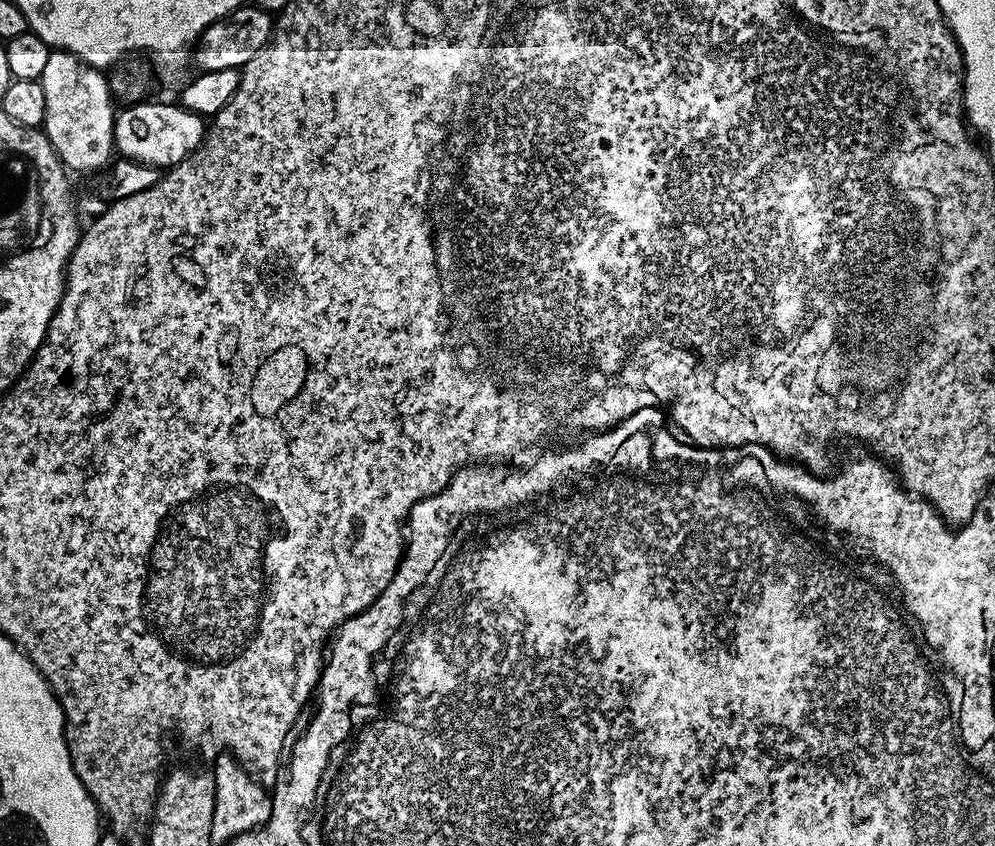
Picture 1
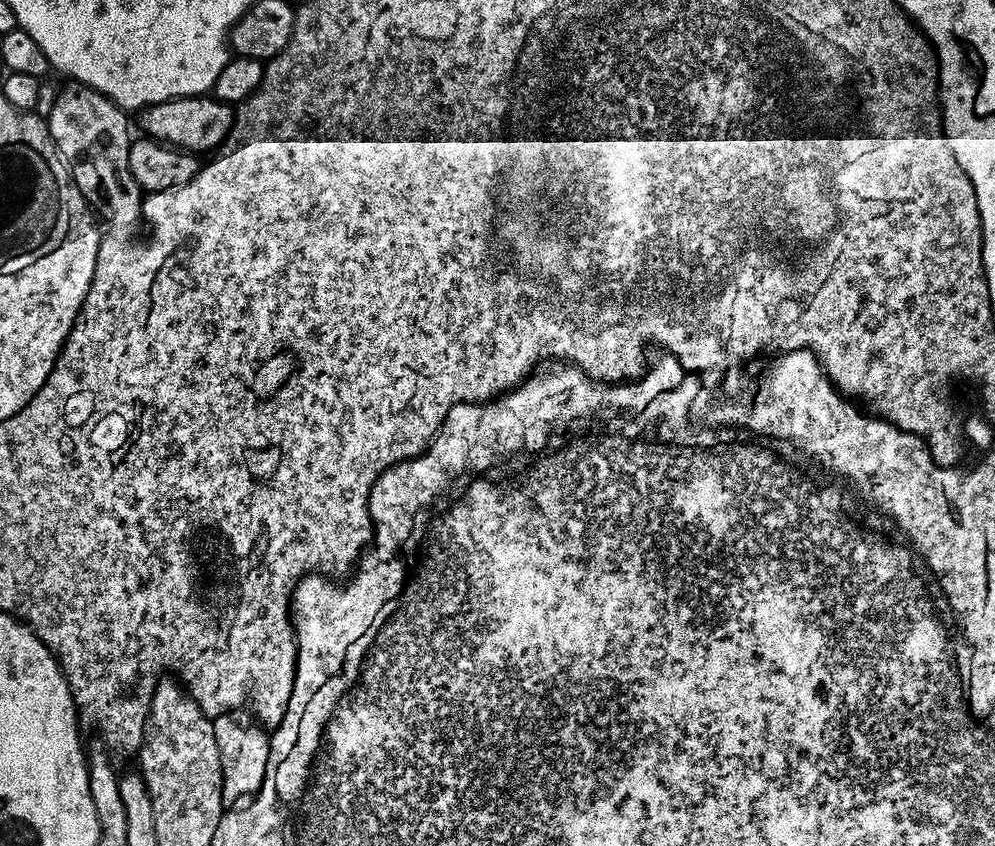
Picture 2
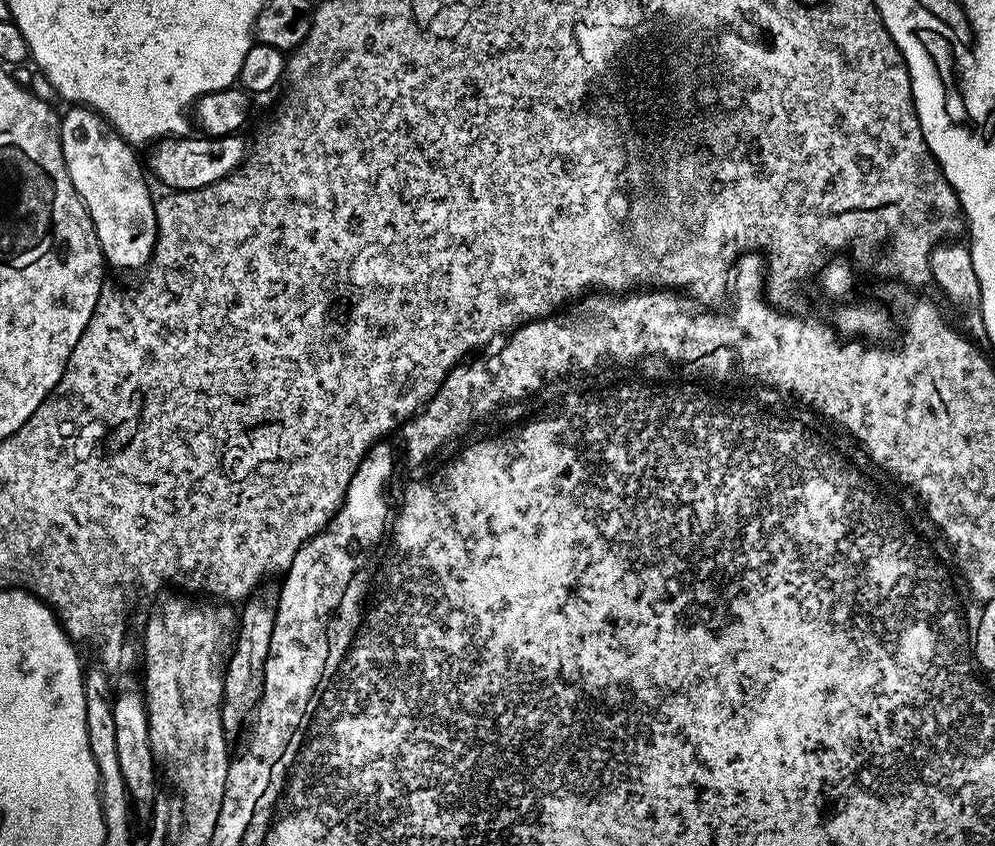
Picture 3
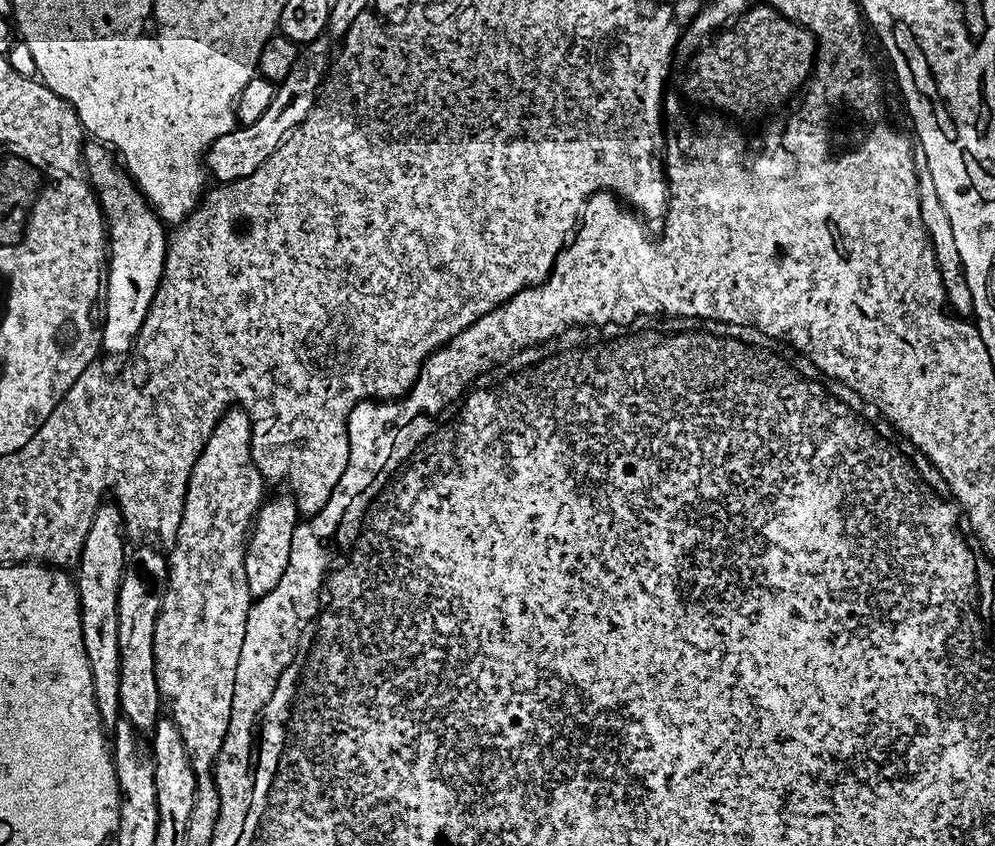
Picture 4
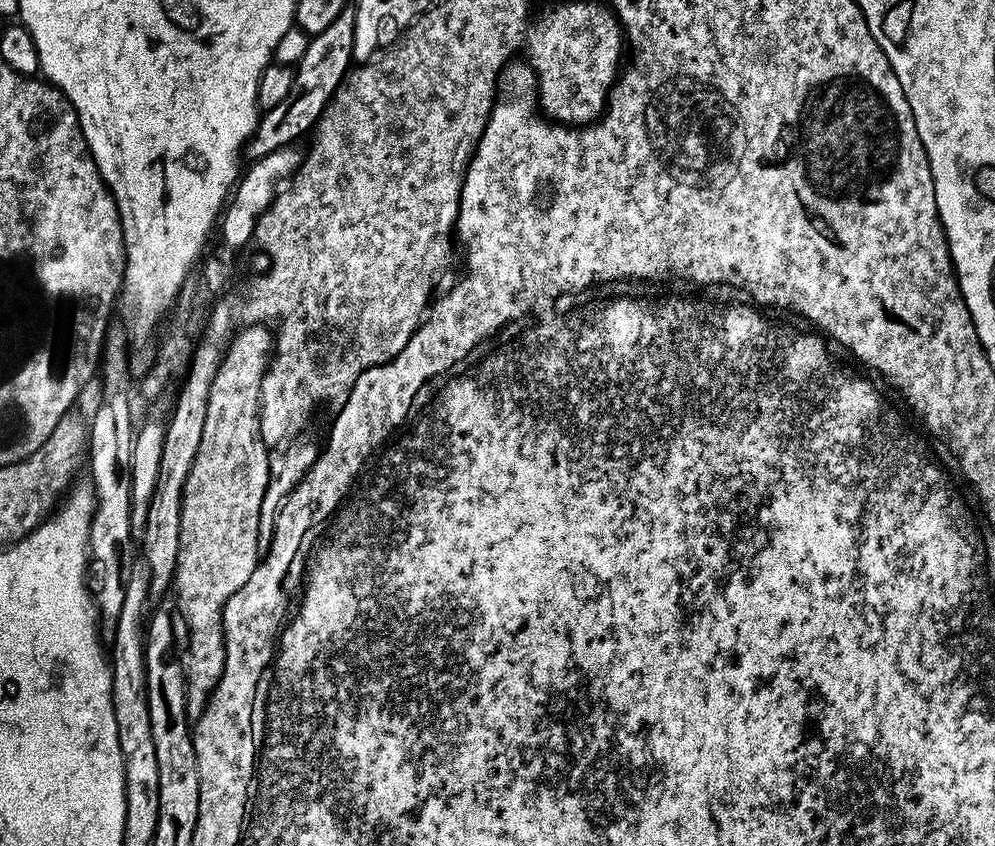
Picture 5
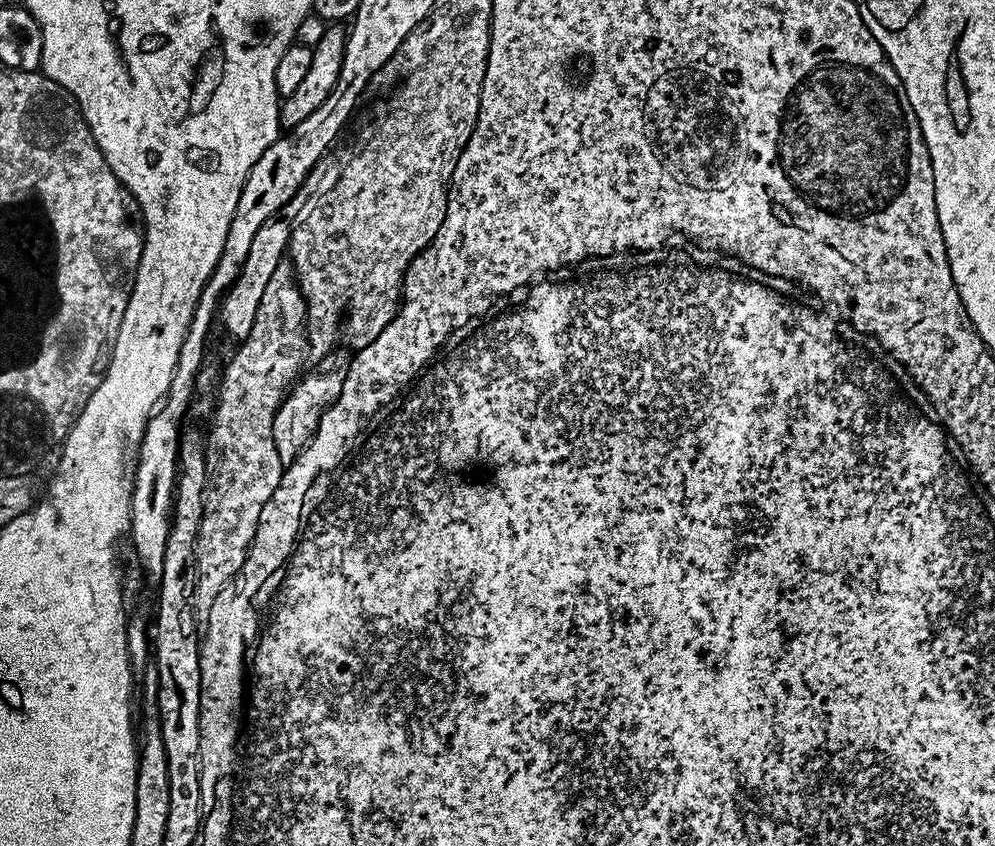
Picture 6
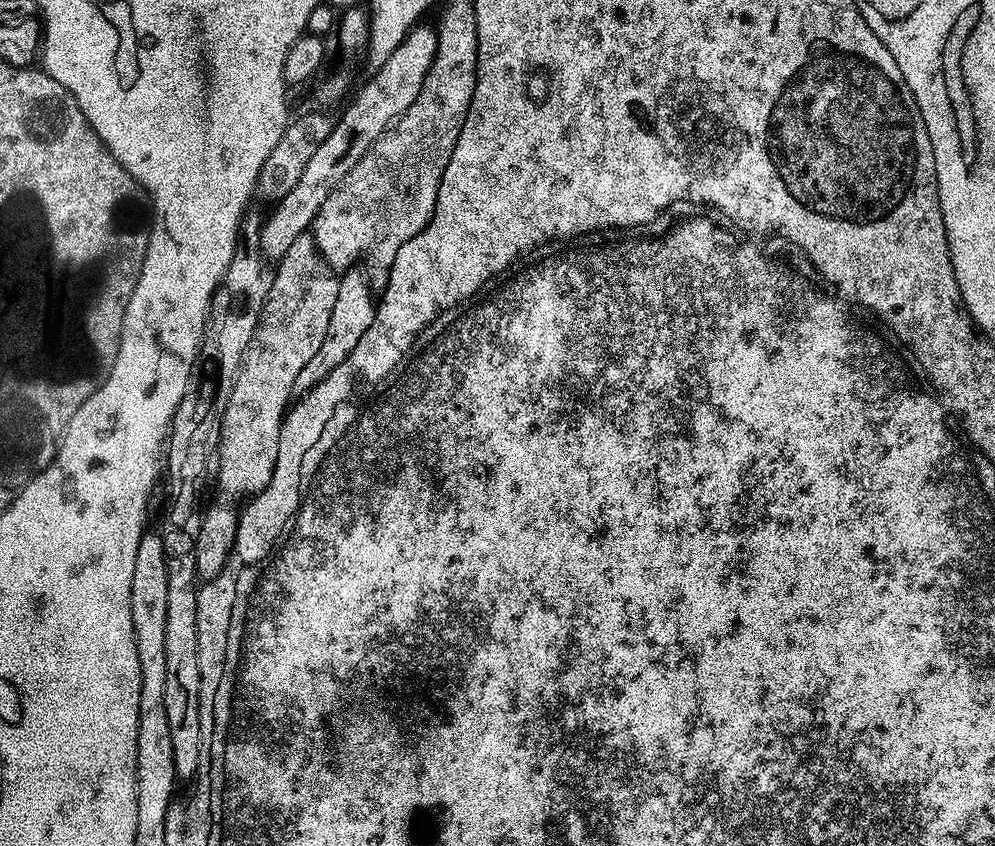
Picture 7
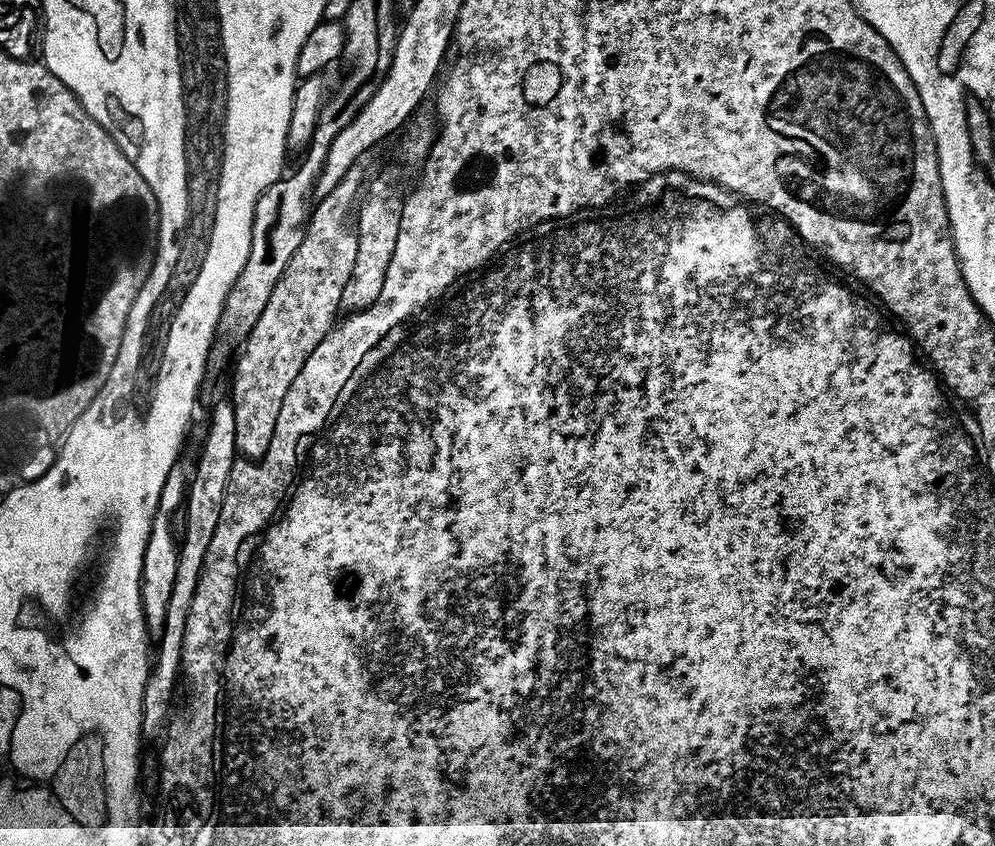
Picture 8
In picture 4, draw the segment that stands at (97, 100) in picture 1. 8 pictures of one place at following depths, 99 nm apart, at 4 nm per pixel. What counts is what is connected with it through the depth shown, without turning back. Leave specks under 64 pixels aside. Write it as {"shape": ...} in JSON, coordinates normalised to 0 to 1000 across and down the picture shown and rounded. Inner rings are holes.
{"shape":[[[99,168],[85,169],[82,175],[84,202],[88,215],[101,239],[101,249],[105,253],[107,266],[107,283],[109,285],[109,311],[107,313],[107,344],[103,351],[103,411],[113,421],[124,422],[132,417],[137,396],[143,390],[143,381],[147,381],[147,371],[155,357],[155,348],[161,337],[165,323],[165,306],[169,299],[170,280],[165,279],[167,266],[154,248],[149,235],[141,228],[141,222],[124,193],[107,170]]]}

